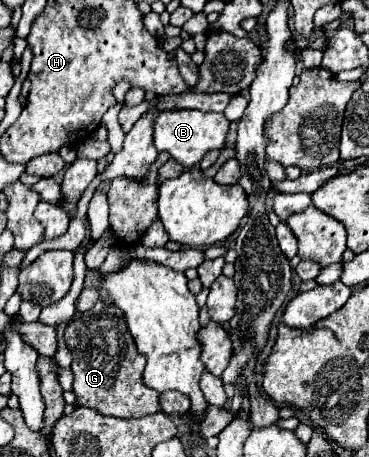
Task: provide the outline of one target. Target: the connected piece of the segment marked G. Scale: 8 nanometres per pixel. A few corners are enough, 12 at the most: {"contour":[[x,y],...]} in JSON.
{"contour":[[116,306],[68,324],[80,406],[126,420],[160,412],[146,358]]}

